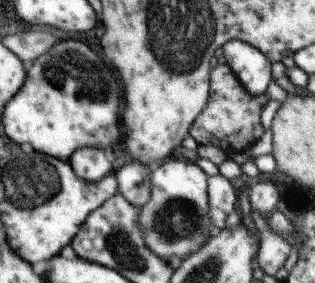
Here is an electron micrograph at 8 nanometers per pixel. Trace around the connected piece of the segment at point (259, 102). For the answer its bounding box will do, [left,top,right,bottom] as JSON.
[188,64,269,156]

